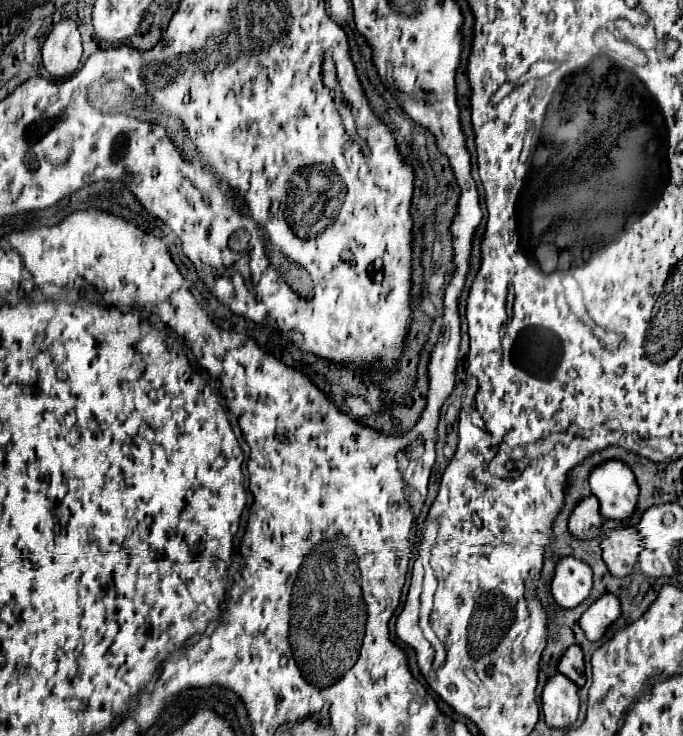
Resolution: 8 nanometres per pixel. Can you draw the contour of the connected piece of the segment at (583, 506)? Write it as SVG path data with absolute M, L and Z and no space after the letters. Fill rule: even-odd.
M593 496L581 498L569 516L569 532L581 540L593 540L601 534L599 502Z

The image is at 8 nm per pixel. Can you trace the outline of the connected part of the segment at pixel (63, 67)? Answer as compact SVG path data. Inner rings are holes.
M59 22L48 34L41 49L43 66L53 76L67 76L77 70L83 46L81 46L81 34L77 30L75 22ZM47 48L51 56L47 54Z

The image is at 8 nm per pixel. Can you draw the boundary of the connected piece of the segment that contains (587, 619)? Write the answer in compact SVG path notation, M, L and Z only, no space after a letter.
M603 594L599 596L581 616L581 628L587 634L587 638L599 640L605 632L605 628L617 620L619 616L619 598L615 594Z

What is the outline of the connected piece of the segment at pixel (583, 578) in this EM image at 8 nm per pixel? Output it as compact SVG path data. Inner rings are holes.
M561 556L551 580L551 594L555 602L563 608L575 608L589 596L591 578L593 572L585 562L573 556Z

